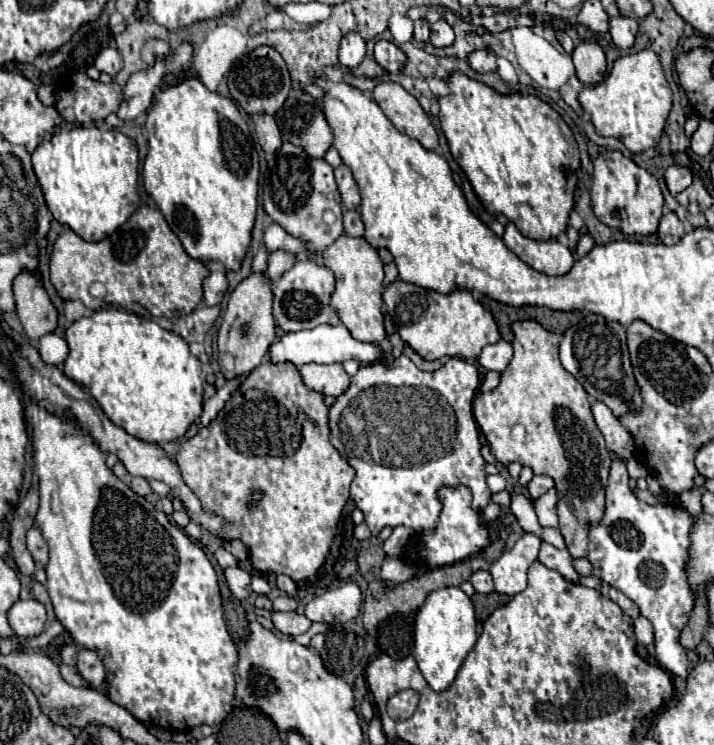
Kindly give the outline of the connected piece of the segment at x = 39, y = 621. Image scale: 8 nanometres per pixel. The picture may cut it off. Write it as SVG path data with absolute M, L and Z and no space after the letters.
M29 599L29 601L17 601L9 609L7 619L17 637L37 637L43 631L47 615L45 607L39 601Z

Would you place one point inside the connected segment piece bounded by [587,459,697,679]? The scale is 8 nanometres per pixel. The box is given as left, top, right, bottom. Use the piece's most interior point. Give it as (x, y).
(643, 551)

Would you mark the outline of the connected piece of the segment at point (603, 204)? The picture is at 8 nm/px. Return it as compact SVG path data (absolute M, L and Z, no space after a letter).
M605 151L595 159L591 205L599 221L607 227L619 229L627 235L651 235L657 231L663 213L663 193L657 179L635 161L623 157L619 151Z

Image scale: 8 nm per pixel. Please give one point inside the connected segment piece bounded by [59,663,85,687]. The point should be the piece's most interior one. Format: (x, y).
(69, 673)

